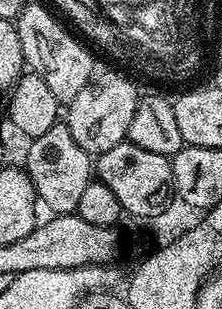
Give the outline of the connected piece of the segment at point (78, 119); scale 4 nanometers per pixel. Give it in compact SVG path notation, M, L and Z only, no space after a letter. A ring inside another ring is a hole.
M98 73L92 82L85 85L83 92L79 92L79 96L75 96L75 100L67 104L67 125L71 136L75 144L79 144L79 148L86 150L90 156L107 152L129 137L131 116L135 116L139 93L137 94L136 84L132 82L134 79L121 74Z

